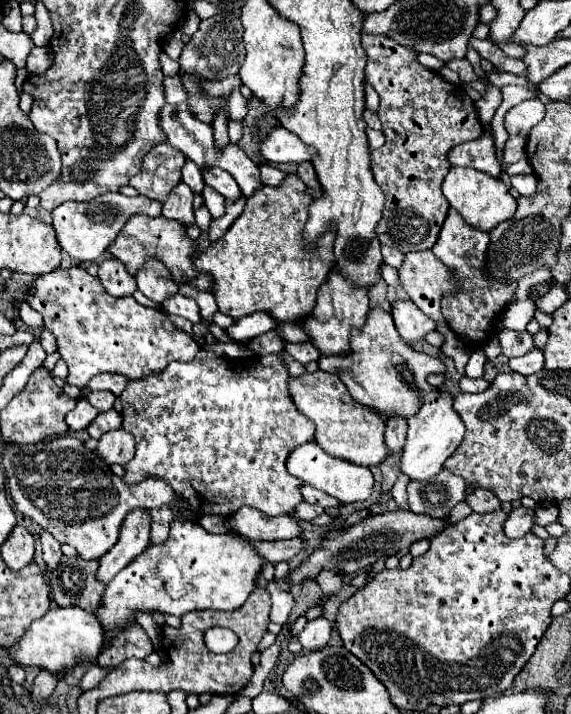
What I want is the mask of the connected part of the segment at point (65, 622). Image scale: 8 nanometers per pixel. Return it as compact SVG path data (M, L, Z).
M51 608L43 618L35 620L13 646L9 646L9 656L23 668L59 672L79 662L95 662L103 648L103 640L105 632L95 614L81 608Z

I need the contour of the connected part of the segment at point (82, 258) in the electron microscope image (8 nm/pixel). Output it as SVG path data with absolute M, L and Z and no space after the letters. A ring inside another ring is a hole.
M119 192L115 194L101 194L89 202L63 202L53 210L53 228L57 232L57 240L61 248L77 262L95 262L117 238L121 226L129 220L131 214L147 214L159 216L161 202L153 202L145 196L127 198ZM109 222L109 224L105 224Z

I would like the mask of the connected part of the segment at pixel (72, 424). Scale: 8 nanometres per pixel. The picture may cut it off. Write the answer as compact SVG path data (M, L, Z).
M83 398L77 400L77 406L75 410L71 410L67 416L65 416L65 422L69 426L69 430L83 430L89 426L89 422L93 422L93 418L97 416L97 408L89 406L89 402L83 402Z

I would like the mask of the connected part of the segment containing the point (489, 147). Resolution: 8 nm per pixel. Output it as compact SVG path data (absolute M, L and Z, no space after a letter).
M487 132L477 142L465 142L449 150L447 162L451 166L469 166L469 168L487 172L495 178L501 174L501 166L495 158L495 142Z

